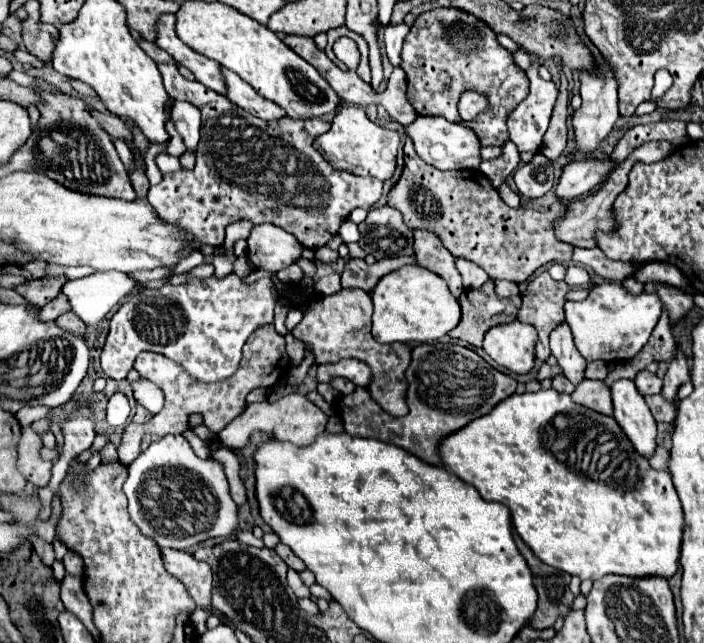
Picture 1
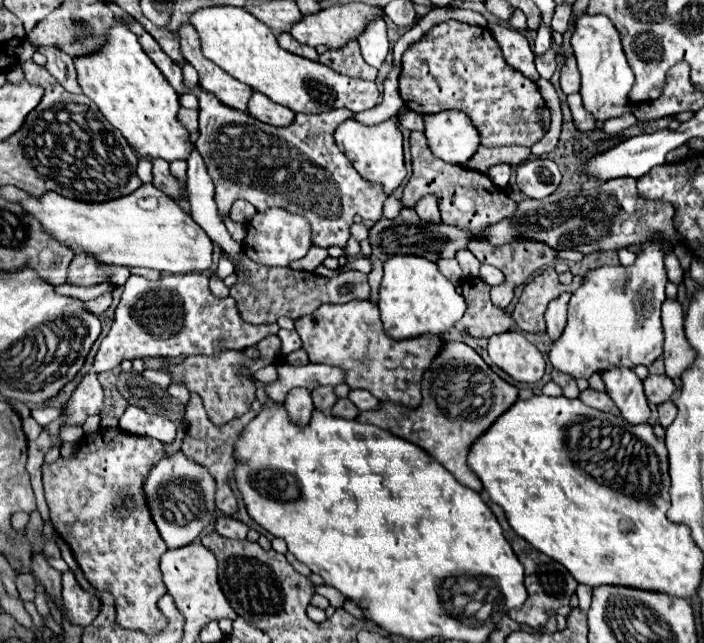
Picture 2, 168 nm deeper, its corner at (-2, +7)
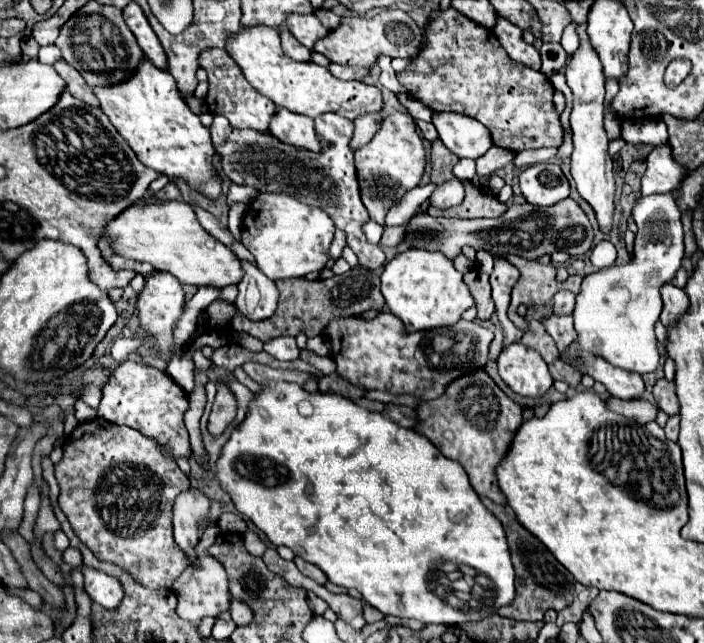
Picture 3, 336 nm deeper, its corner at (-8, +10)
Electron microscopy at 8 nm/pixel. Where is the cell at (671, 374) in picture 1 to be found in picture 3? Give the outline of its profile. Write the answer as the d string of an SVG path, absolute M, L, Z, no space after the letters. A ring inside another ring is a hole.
M674 284L662 286L660 294L662 294L662 302L664 302L660 320L662 320L662 324L670 326L670 322L674 322L678 316L682 316L688 310L688 296L682 288L676 288Z

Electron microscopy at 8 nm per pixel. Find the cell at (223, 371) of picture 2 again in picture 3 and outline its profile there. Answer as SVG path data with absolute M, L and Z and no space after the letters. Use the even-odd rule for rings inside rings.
M226 384L218 386L218 394L216 394L216 402L212 408L212 416L208 422L208 430L214 432L216 436L224 432L224 428L234 420L236 416L236 400L234 394L228 390Z

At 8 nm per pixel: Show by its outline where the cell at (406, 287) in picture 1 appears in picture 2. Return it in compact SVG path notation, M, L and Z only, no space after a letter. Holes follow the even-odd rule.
M396 255L384 263L384 277L378 289L378 307L380 307L380 319L384 325L384 331L392 339L420 337L426 333L432 333L432 335L444 333L450 327L454 327L454 323L460 321L460 317L464 317L466 313L466 301L456 291L456 287L436 269L432 261L416 255Z

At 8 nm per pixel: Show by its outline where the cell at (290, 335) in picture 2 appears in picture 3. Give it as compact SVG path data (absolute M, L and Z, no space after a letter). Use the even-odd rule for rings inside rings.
M314 336L308 340L308 350L320 354L320 356L330 356L330 342L324 336Z

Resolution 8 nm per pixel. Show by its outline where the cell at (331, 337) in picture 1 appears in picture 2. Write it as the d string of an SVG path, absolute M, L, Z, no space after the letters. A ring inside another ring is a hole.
M368 299L348 301L344 305L320 305L320 309L296 321L296 331L304 341L304 351L308 353L310 363L342 367L350 389L360 387L384 403L392 401L406 407L416 407L420 403L422 373L430 367L430 361L440 347L438 335L420 335L402 341L386 337L378 305Z

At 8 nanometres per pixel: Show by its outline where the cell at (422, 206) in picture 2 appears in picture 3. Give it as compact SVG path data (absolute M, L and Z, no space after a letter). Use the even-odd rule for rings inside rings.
M452 178L450 182L440 184L434 194L430 196L432 206L436 208L450 208L450 206L458 206L464 200L464 184L458 178Z

